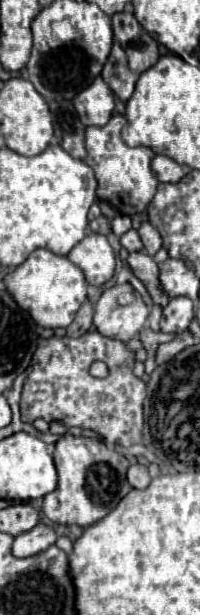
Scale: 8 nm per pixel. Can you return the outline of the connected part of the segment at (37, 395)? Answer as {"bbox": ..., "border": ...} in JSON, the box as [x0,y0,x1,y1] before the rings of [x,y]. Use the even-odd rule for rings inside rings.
{"bbox":[20,331,146,445],"border":[[[88,331],[78,339],[50,337],[40,339],[32,357],[32,371],[24,381],[20,413],[24,423],[44,419],[48,423],[60,421],[66,427],[86,427],[100,433],[108,443],[134,445],[142,437],[142,403],[146,397],[146,383],[138,379],[132,369],[136,363],[134,351],[124,341],[114,341],[98,331]],[[104,361],[108,377],[98,379],[90,375],[90,365]]]}

